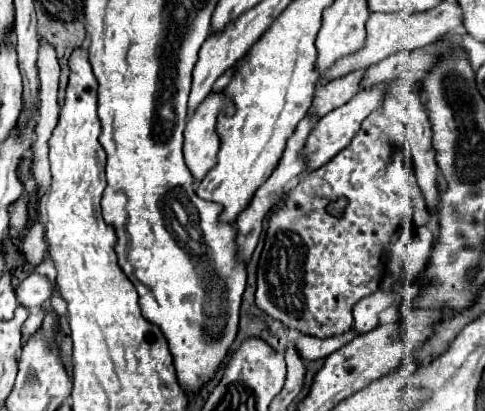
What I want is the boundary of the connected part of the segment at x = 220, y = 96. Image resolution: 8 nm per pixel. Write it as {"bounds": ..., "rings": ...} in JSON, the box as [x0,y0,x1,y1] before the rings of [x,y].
{"bounds":[184,91,236,181],"rings":[[[212,91],[188,119],[184,129],[184,159],[194,179],[200,181],[216,163],[220,149],[220,137],[216,133],[218,115],[234,115],[234,111],[236,107],[224,91]]]}

